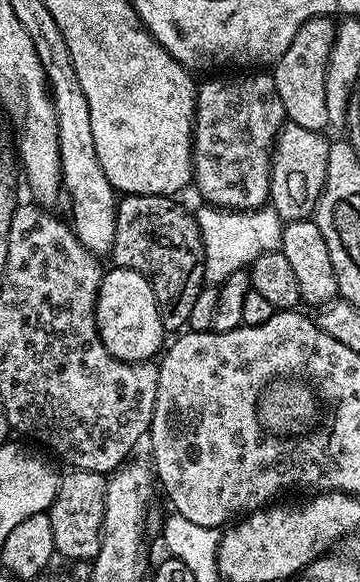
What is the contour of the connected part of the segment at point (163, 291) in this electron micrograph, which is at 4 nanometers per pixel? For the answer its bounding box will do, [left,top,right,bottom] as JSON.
[109,195,205,333]

